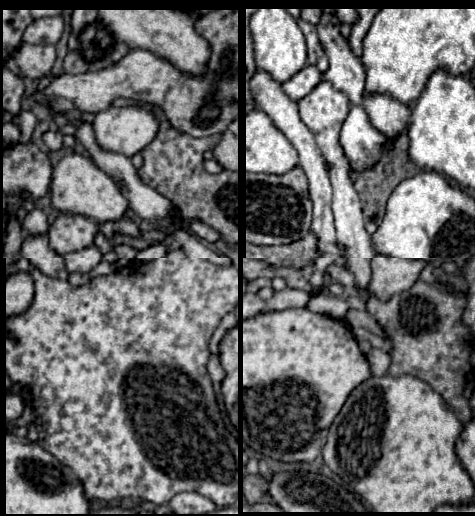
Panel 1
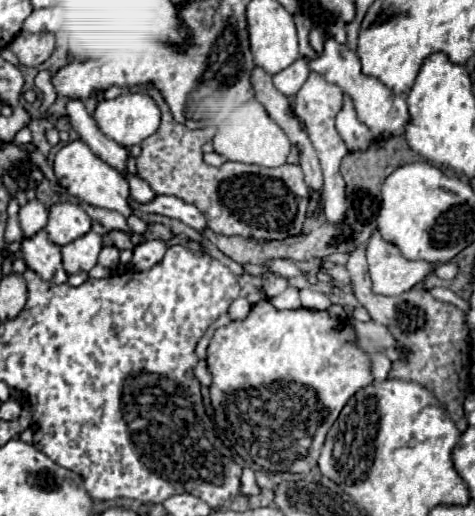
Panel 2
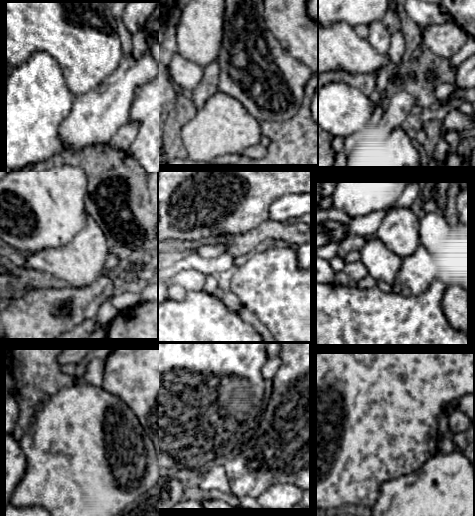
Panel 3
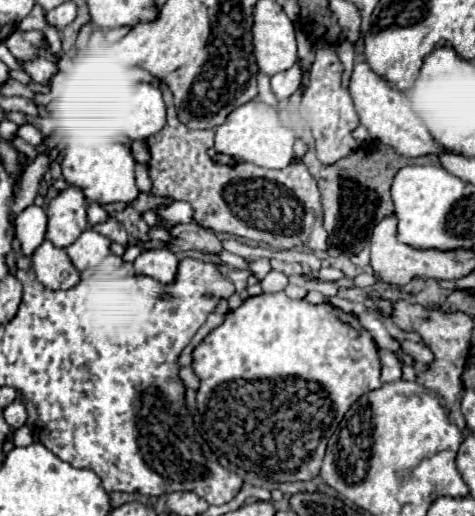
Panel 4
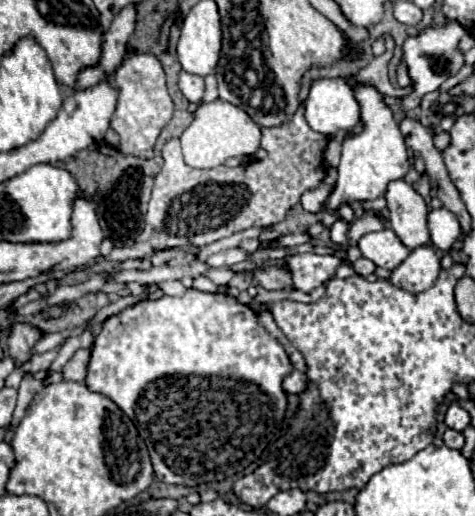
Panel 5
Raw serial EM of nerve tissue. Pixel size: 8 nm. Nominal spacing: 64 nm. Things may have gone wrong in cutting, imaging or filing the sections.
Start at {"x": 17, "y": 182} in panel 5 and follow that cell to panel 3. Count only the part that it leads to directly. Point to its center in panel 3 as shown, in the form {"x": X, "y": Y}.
{"x": 42, "y": 207}

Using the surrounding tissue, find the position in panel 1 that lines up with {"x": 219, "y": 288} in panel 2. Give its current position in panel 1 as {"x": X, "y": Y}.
{"x": 225, "y": 286}

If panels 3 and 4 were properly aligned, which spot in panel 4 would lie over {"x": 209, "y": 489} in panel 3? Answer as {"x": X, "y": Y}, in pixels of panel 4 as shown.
{"x": 257, "y": 498}

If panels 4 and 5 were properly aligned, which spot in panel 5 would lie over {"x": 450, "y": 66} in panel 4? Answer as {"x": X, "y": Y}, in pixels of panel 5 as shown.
{"x": 24, "y": 66}

